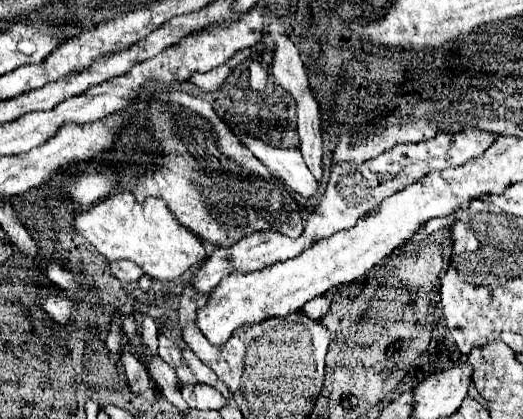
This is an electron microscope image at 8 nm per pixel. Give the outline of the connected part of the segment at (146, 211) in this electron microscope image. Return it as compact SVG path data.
M121 190L119 194L109 194L99 200L99 204L93 204L89 210L73 210L73 228L97 248L99 254L103 254L107 260L131 260L143 268L143 272L151 278L159 280L173 280L181 276L187 268L197 266L201 258L205 258L205 248L197 240L197 236L181 226L175 216L167 210L165 202L161 198L145 198L145 202L137 202L135 196L129 190Z

